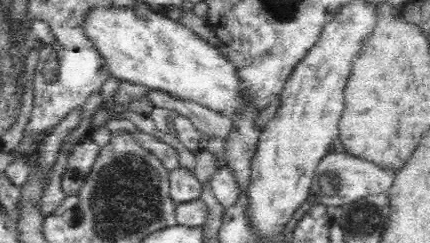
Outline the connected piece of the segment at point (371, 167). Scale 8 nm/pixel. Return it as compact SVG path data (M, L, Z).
M331 150L318 164L316 176L310 187L309 199L314 204L344 207L359 199L387 195L388 191L392 189L397 173L398 166L394 166L394 164L383 164L347 151L336 153Z

